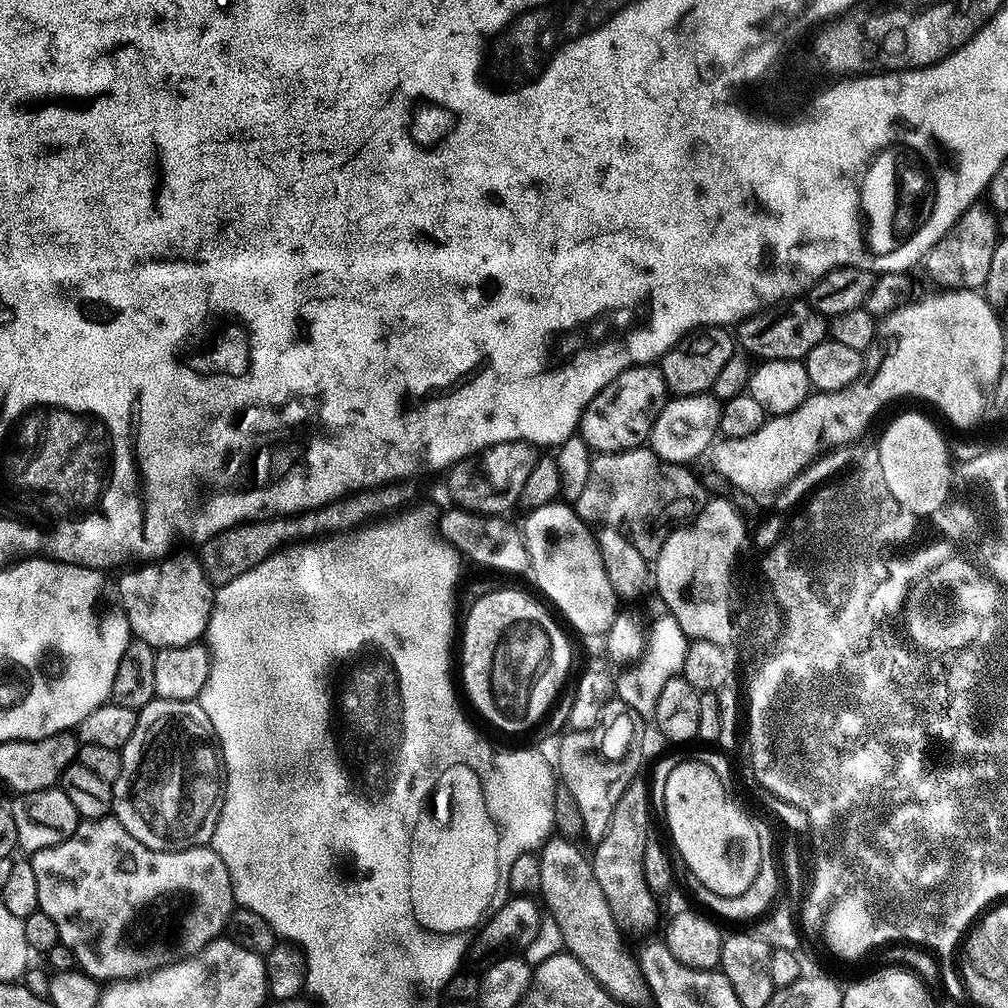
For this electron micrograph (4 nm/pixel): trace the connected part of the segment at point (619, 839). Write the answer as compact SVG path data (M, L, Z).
M634 779L628 783L626 790L622 790L622 798L618 798L618 806L614 806L614 818L610 818L610 830L606 830L606 838L602 838L602 842L594 845L590 856L594 878L606 896L613 917L620 928L628 932L654 927L658 913L658 898L653 895L650 886L646 886L644 873L644 855L650 839L648 831L652 828L654 809L649 781L644 780Z

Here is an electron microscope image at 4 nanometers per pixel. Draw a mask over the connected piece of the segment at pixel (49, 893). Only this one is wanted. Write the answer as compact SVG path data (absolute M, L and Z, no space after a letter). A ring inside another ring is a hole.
M109 814L98 818L97 820L81 819L80 825L74 830L74 834L70 834L70 838L66 838L66 842L58 842L58 846L50 846L46 850L38 850L31 853L30 859L32 861L32 869L34 870L34 878L38 881L38 902L40 903L39 911L45 912L50 916L51 921L57 926L57 934L59 936L59 943L69 949L74 957L74 964L79 971L84 972L85 975L92 977L97 982L123 982L126 980L135 980L141 976L147 976L156 972L159 968L166 968L169 964L178 964L181 960L190 960L200 955L213 940L221 935L220 932L224 927L229 927L230 921L234 916L234 909L237 907L236 895L232 889L232 879L226 870L226 862L222 862L222 858L210 846L203 848L187 848L186 850L178 850L177 852L163 852L162 850L154 850L142 846L142 842L138 842L138 838L134 838L130 834L130 830L126 830L126 826L122 826L122 822L118 822L115 816Z

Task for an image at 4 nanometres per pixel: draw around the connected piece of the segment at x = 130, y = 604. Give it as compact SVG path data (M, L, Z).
M176 555L136 566L140 568L122 573L116 584L131 635L157 650L197 643L207 633L212 617L214 585L204 572L201 557Z

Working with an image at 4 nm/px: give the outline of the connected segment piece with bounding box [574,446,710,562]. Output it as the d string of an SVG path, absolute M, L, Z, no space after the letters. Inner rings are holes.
M641 446L625 452L593 455L590 478L574 507L584 521L601 520L603 527L621 532L642 558L655 562L670 529L691 521L707 506L709 499L708 491L691 467L671 464L658 458L651 447Z

